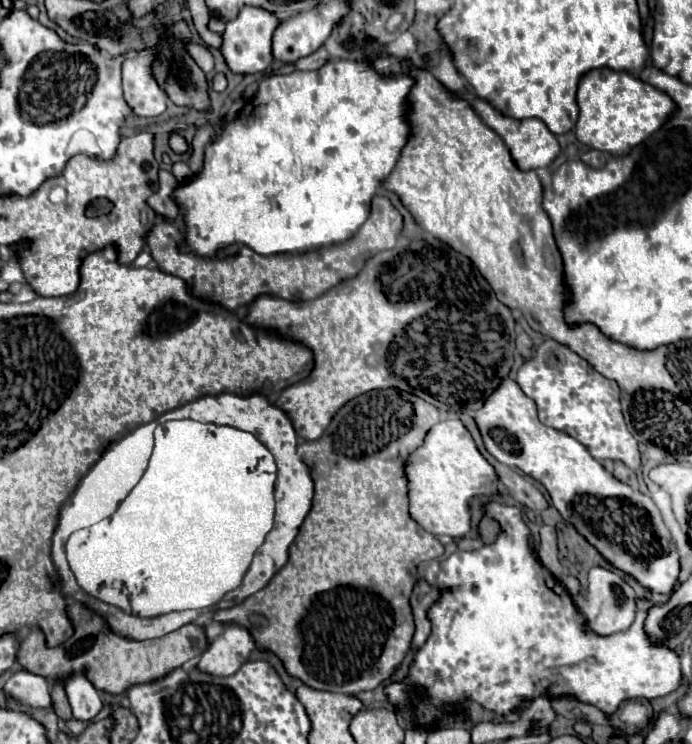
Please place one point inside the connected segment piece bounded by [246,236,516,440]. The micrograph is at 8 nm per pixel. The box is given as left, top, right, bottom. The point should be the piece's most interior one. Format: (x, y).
(440, 332)

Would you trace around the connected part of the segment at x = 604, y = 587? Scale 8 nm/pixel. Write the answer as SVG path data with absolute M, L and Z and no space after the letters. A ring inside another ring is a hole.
M592 568L588 574L588 592L580 592L572 596L572 602L576 610L586 620L586 626L590 632L598 636L610 636L616 632L624 632L634 622L636 614L636 596L634 590L612 570L606 568Z

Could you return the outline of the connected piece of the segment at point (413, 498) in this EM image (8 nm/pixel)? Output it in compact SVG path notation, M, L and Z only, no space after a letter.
M444 420L428 432L428 440L424 442L424 448L418 448L406 464L408 472L408 482L410 482L410 516L428 532L434 536L452 536L452 538L462 538L470 532L470 502L476 496L484 498L494 498L498 496L498 474L496 470L488 464L488 460L480 454L472 434L460 420Z

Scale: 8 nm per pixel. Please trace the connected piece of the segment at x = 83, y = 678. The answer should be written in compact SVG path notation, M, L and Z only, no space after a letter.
M84 672L70 674L66 678L64 688L66 688L66 694L68 694L76 720L90 720L100 712L100 708L102 708L100 694Z

